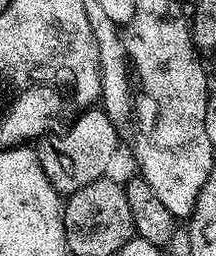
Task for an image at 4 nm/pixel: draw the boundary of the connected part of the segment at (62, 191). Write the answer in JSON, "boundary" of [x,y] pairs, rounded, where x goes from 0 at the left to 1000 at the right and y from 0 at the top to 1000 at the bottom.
{"boundary":[[[407,426],[306,504],[204,527],[157,563],[153,586],[208,691],[227,691],[227,723],[245,723],[278,766],[306,770],[481,695],[505,672],[505,629],[556,570],[551,523],[532,512],[523,473],[505,473],[491,434]]]}

